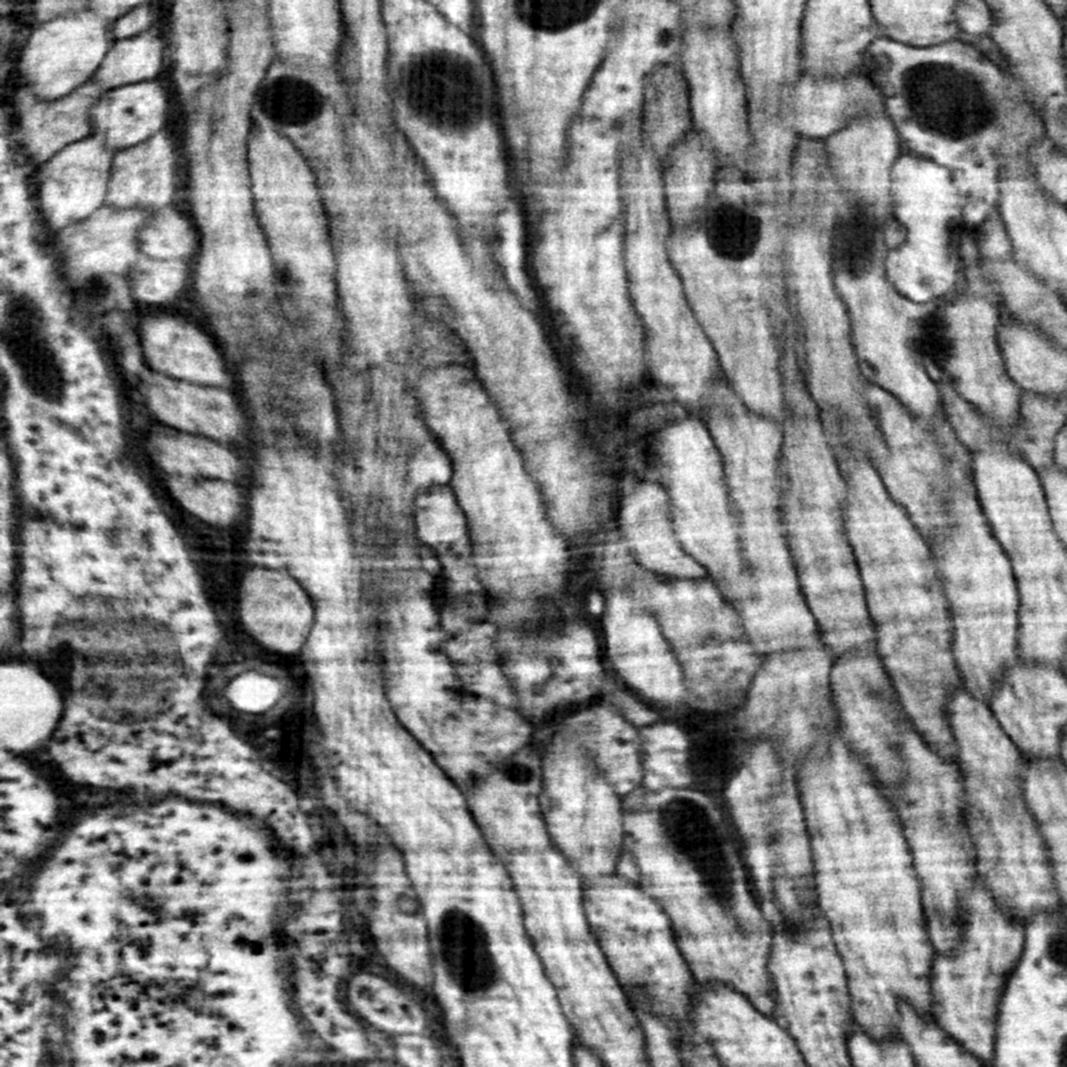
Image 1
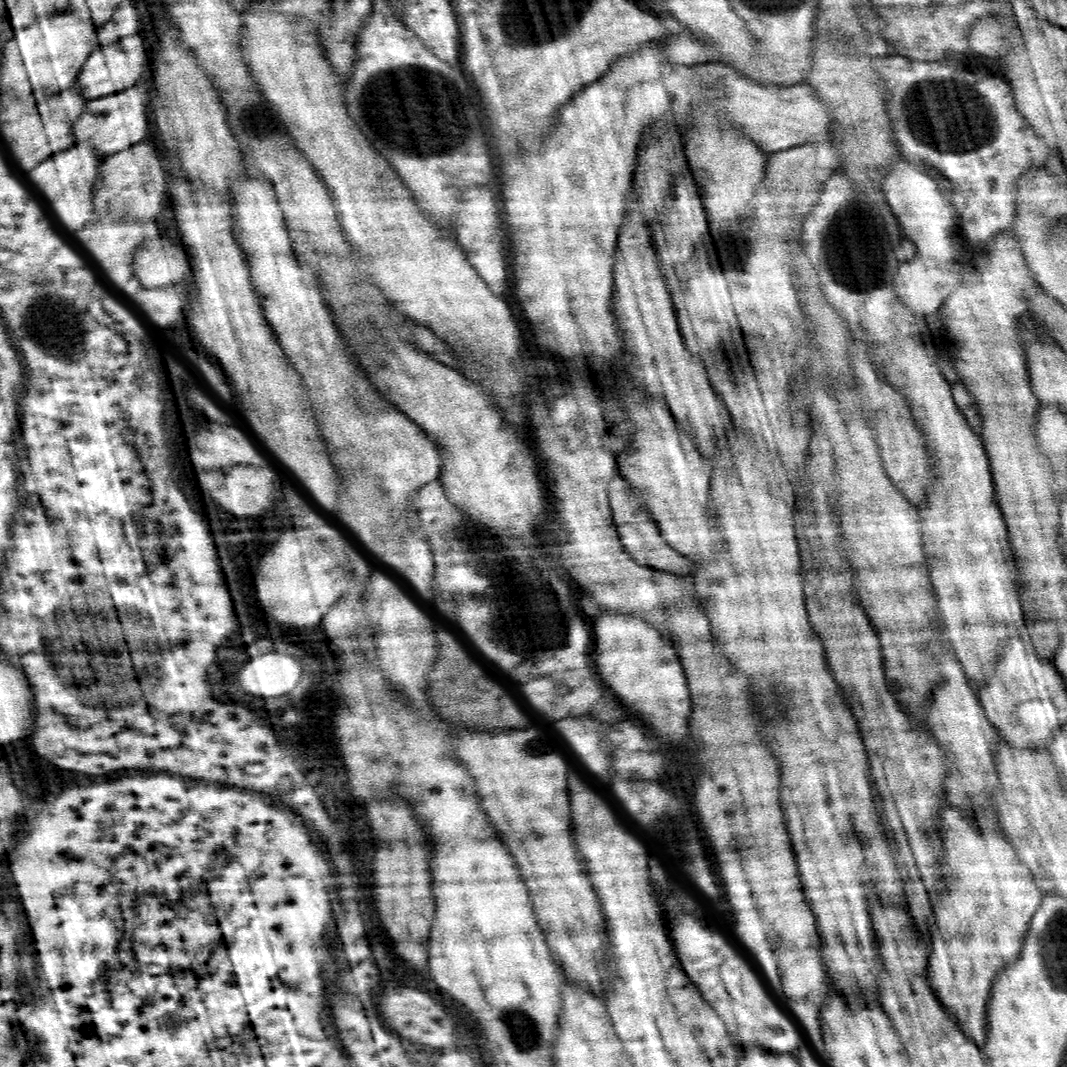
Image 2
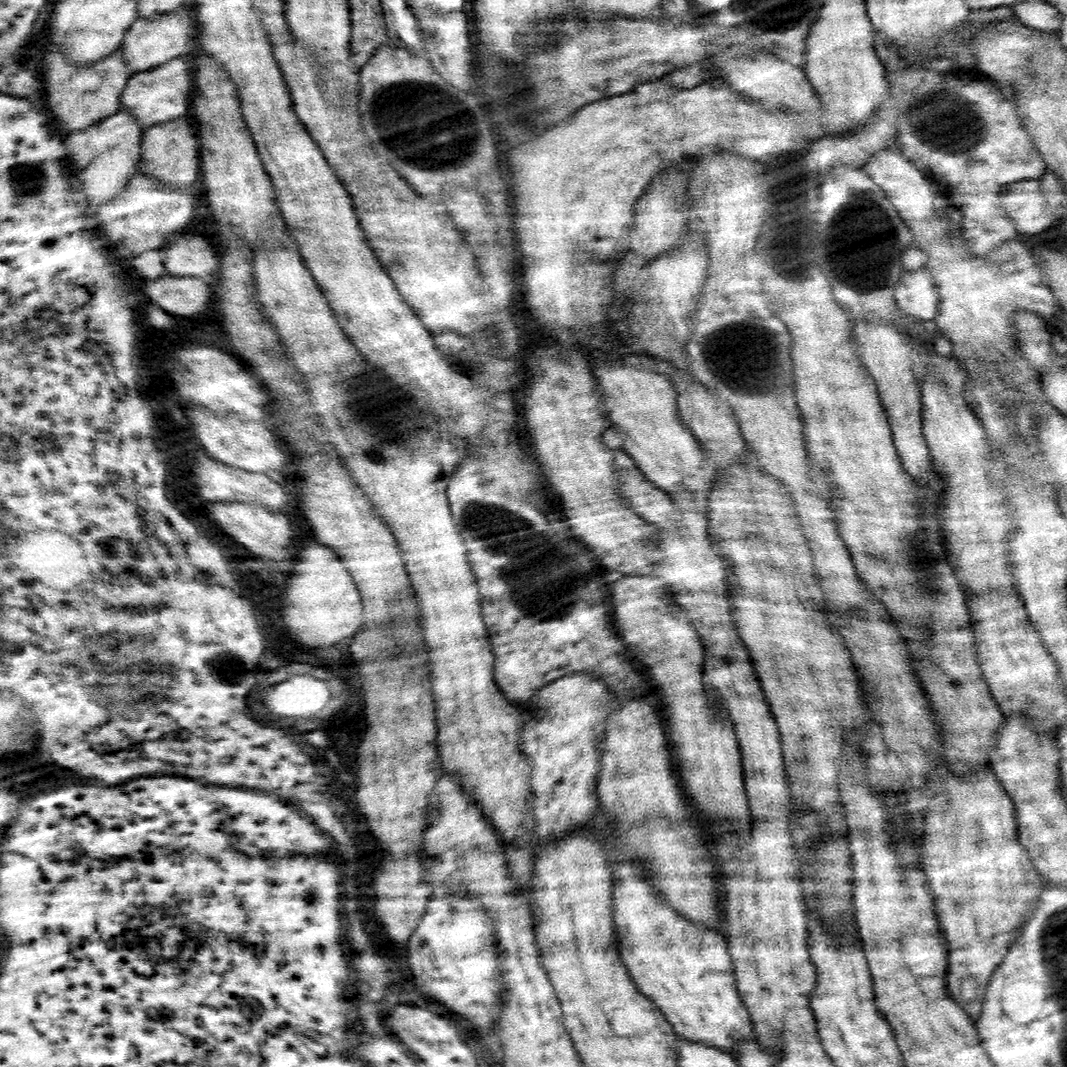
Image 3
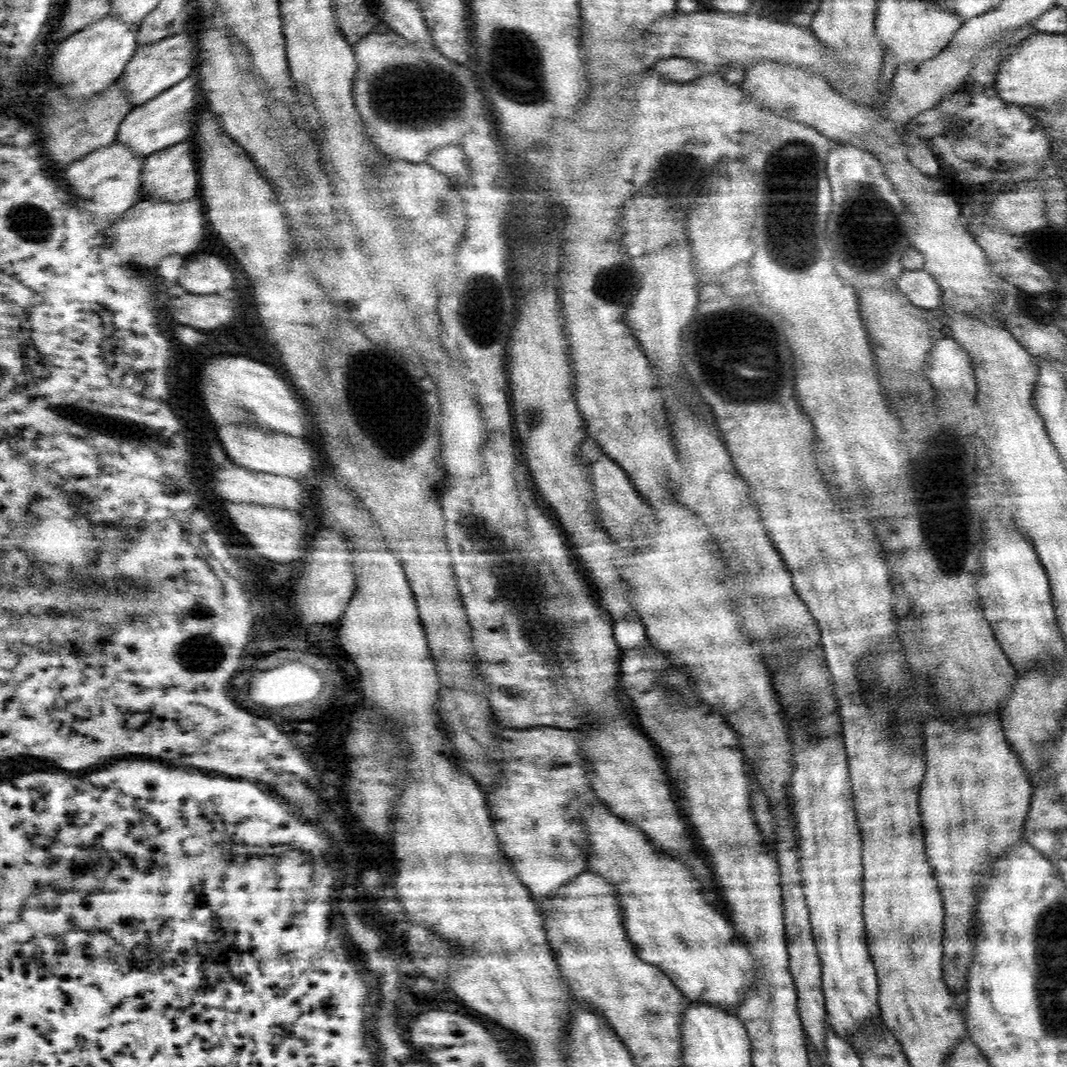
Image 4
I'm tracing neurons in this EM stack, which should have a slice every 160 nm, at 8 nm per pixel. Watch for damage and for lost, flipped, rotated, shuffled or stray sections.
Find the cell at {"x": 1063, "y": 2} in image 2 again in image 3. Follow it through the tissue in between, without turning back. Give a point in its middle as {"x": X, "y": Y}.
{"x": 1033, "y": 11}

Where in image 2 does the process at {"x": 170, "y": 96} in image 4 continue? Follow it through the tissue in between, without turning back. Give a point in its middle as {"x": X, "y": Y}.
{"x": 116, "y": 122}

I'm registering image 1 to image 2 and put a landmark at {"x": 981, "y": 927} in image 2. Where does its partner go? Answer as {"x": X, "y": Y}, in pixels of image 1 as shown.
{"x": 977, "y": 914}

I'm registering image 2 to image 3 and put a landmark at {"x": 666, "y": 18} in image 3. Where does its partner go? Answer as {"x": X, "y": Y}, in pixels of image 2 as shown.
{"x": 656, "y": 2}

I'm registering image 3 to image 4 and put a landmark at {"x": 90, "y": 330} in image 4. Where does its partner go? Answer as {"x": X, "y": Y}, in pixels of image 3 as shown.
{"x": 73, "y": 314}

